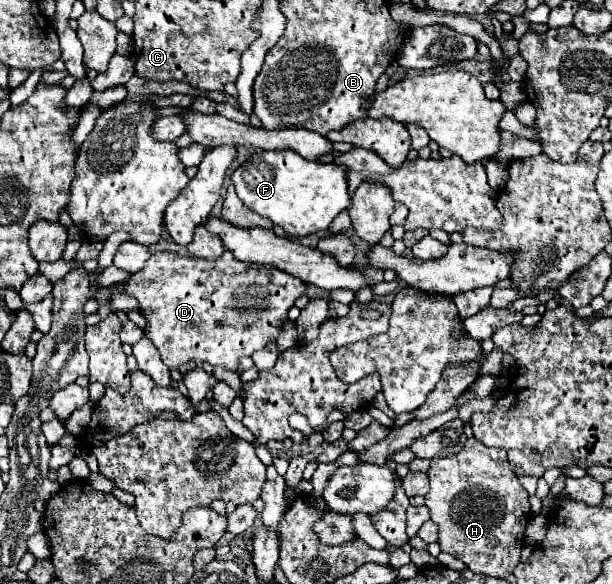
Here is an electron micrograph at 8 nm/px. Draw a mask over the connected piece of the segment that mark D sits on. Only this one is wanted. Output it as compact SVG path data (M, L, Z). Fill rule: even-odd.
M225 250L219 260L199 260L191 256L177 256L175 252L153 254L147 266L129 276L127 282L115 284L111 288L99 288L95 300L99 304L109 302L115 292L129 292L139 300L139 308L147 318L145 336L155 344L161 354L161 360L169 368L183 368L187 362L209 362L211 366L225 366L231 370L239 368L241 356L251 356L255 350L263 348L269 340L279 336L283 320L287 318L289 308L295 304L295 298L305 294L305 284L277 268L257 268L255 264L243 264Z

